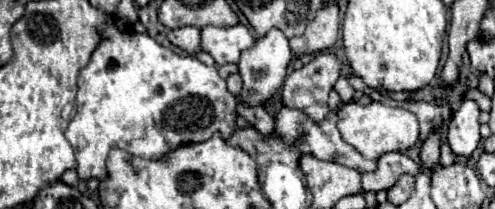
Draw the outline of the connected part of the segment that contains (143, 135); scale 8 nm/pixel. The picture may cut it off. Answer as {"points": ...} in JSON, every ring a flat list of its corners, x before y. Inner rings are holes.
{"points":[[106,16,106,28,102,40,92,52,90,64,78,74,78,112,70,126,66,128,66,138,74,148,78,160,80,180,96,178,104,180,108,176,106,158,116,146,132,156,146,160,162,160,168,152,180,148,180,144,204,142,212,134,220,134,228,140,236,130,236,98,226,90,226,82,218,76,214,66,202,64,196,56,182,56,170,48,160,46,148,34,138,34,132,28,118,28,114,16]]}

